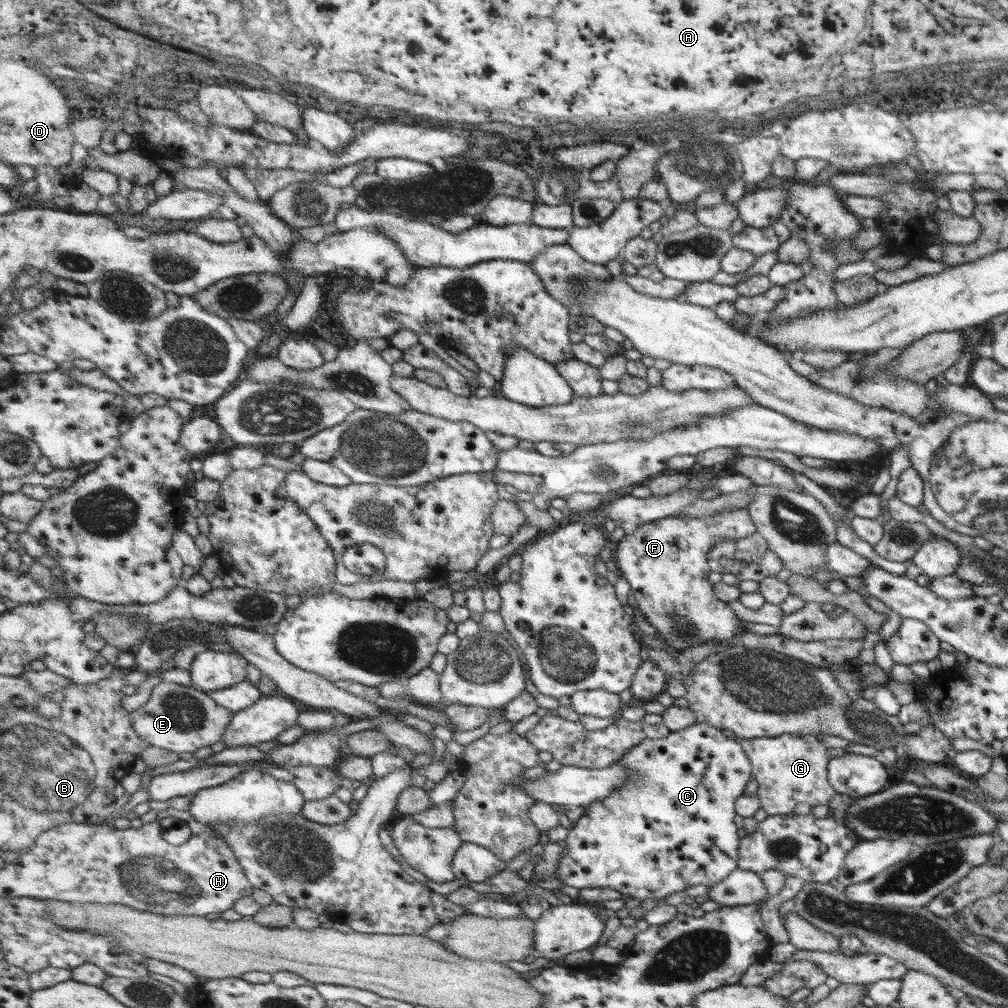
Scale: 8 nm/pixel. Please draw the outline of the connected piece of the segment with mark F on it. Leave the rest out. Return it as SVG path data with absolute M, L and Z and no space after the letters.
M744 509L715 513L696 519L678 519L674 516L638 526L633 534L625 536L614 547L614 558L620 573L629 581L640 611L648 622L660 632L658 636L666 640L668 646L672 646L682 653L690 646L700 646L701 642L710 642L710 640L712 642L716 640L719 645L726 644L734 636L739 636L747 630L742 619L738 619L732 611L730 604L712 594L712 586L706 580L706 576L710 574L707 556L716 541L720 541L724 537L740 539L752 535L754 531L755 524L751 520L750 514L746 513Z

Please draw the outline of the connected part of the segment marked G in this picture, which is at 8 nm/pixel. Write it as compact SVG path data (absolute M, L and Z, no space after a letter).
M784 734L774 738L740 740L743 752L752 763L752 777L758 781L756 796L766 814L790 814L798 803L808 803L816 808L822 804L828 805L837 794L827 780L827 767L832 756L818 736L819 734Z

